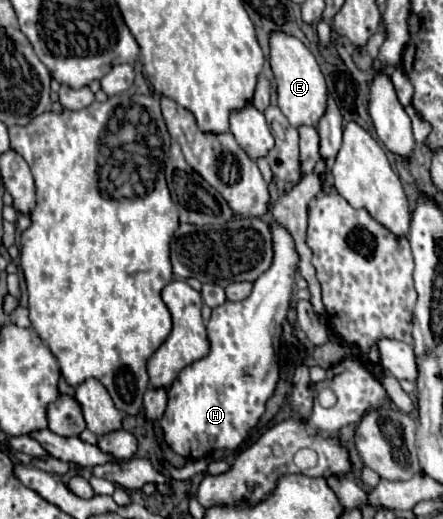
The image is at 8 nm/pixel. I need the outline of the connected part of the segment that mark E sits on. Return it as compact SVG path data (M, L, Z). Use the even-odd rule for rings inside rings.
M271 31L269 47L271 47L269 61L279 93L279 109L293 127L319 125L319 119L327 109L327 85L315 55L305 47L301 39L293 35L283 35L283 31Z

